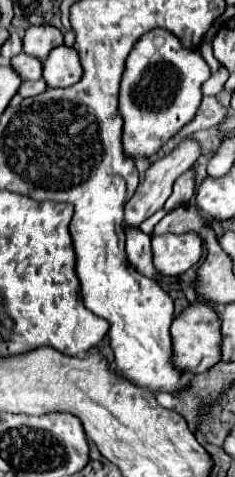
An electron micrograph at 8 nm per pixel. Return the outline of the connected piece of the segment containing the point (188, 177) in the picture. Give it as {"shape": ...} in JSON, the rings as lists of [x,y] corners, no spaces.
{"shape":[[[189,169],[185,175],[181,175],[181,177],[175,181],[175,189],[173,189],[171,197],[169,197],[167,203],[165,203],[165,209],[167,209],[167,211],[173,211],[173,209],[185,205],[185,203],[191,199],[193,189],[195,189],[193,169]]]}

